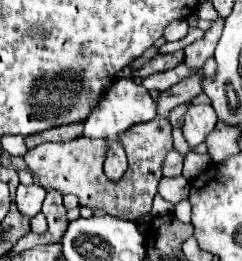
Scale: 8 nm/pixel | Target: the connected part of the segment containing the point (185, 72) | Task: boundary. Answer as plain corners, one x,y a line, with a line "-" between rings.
179,64
179,66
173,68
173,70
159,72
159,74
151,74
151,76
147,76
147,78
143,78
143,86
145,86
147,90
159,90
159,92
163,92
163,90
169,90
169,88
175,86
179,80
183,80
185,76
191,76
191,74
195,74
195,70
187,68
185,64

